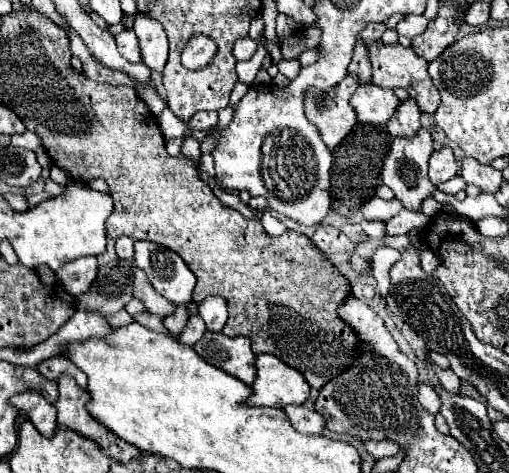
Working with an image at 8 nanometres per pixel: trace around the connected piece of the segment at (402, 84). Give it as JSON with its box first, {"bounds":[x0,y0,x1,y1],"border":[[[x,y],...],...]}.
{"bounds":[363,40,439,112],"border":[[[363,40],[369,60],[371,60],[371,82],[381,88],[403,88],[407,94],[417,102],[421,112],[435,112],[439,106],[439,92],[433,86],[429,72],[427,72],[427,62],[425,58],[417,58],[413,54],[413,48],[403,48],[399,42],[395,44],[383,44],[381,40]]]}

